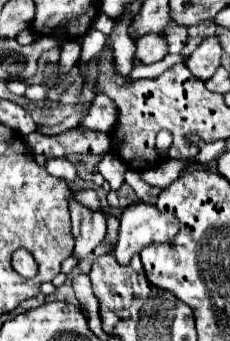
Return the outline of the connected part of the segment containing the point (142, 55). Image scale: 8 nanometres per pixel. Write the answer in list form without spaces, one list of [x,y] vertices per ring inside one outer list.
[[[148,33],[136,41],[134,63],[156,63],[168,55],[168,41],[164,33]]]

